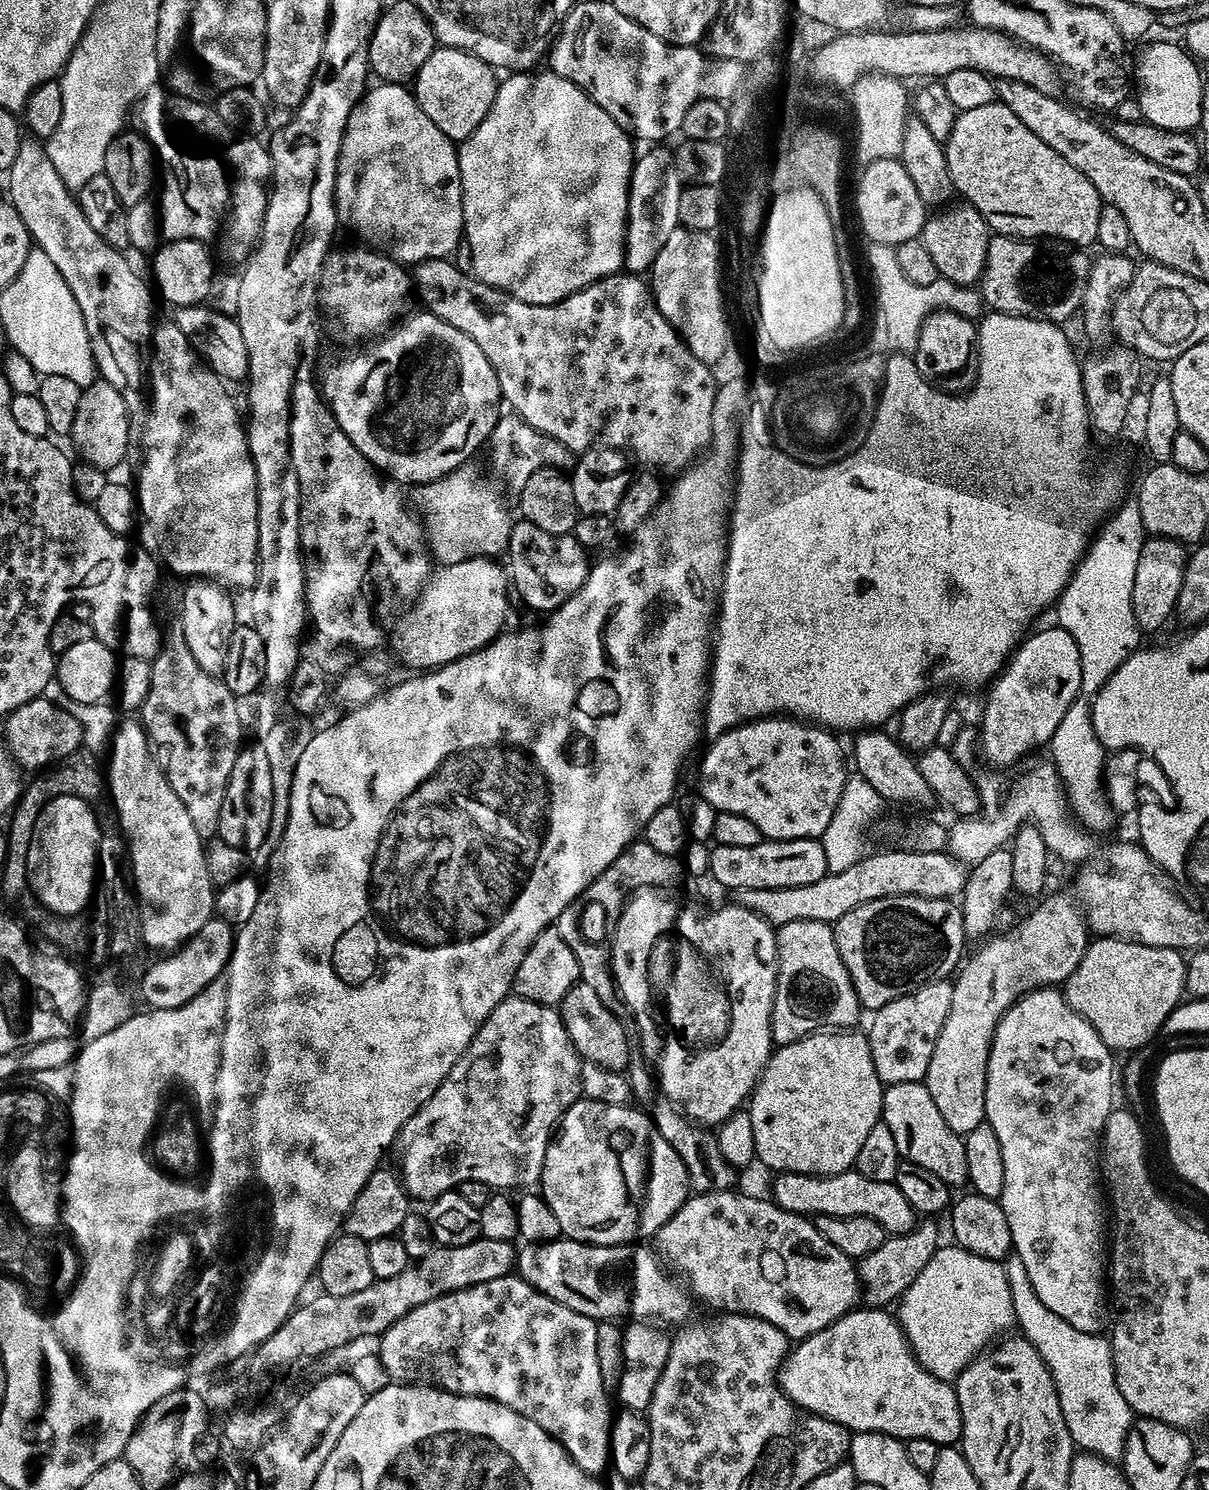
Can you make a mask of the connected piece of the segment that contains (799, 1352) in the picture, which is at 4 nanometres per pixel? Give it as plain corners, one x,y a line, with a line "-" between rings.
857,1306
842,1318
835,1320
830,1326
826,1326
826,1330
822,1330
813,1336
807,1336
805,1340
799,1341
785,1356
783,1364
780,1365
778,1383
780,1389
800,1408
805,1408
807,1412
813,1412
822,1418
830,1418
848,1429
849,1433
852,1434
858,1432
881,1432
887,1436
893,1436
896,1440
905,1442
914,1438
930,1438
930,1442
941,1446
955,1445
957,1443
956,1439
961,1439
964,1436
964,1413
962,1411
962,1400
958,1395
957,1389
949,1381
930,1374
916,1361
912,1347
908,1345
906,1334
900,1329
899,1319
893,1313
891,1316
888,1310
880,1306

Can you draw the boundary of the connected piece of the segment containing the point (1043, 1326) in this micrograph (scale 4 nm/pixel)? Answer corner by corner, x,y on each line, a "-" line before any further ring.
1009,1255
1004,1273
1006,1282
1010,1282
1010,1298
1014,1298
1015,1327
1036,1347
1054,1378
1062,1418
1066,1418
1066,1430
1070,1430
1073,1445
1081,1453
1100,1456
1111,1462
1119,1461
1124,1455
1128,1431
1134,1423
1134,1413
1126,1398
1122,1398
1122,1390
1118,1390
1111,1343
1095,1332
1074,1330
1070,1322
1049,1310
1038,1294
1034,1294
1022,1258

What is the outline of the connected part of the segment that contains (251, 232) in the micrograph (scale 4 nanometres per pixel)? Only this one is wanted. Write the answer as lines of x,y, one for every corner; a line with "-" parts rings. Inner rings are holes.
164,86
152,88
145,96
141,96
138,112
139,108
139,131
151,144
158,161
158,191
155,193
156,204
154,196
154,199
143,200
128,208
131,247
140,252
151,253
170,240
201,240
204,244
211,245
217,253
220,251
228,260
246,261
256,243
260,241
260,231
268,209
269,189
266,185
272,178
272,156
267,152
265,145
251,144
248,140
232,140
224,148
226,125
220,121
215,107
202,100
177,96
-
223,148
224,160
216,153
-
228,168
236,180
228,177

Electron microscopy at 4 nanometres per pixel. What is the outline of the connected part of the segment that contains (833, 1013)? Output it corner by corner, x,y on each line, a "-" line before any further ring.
799,920
779,925
776,933
778,978
772,1007
772,1042
779,1046
798,1042
804,1036
825,1030
852,1030
857,1027
862,1005
854,990
854,982
838,954
836,933
832,924
817,920

